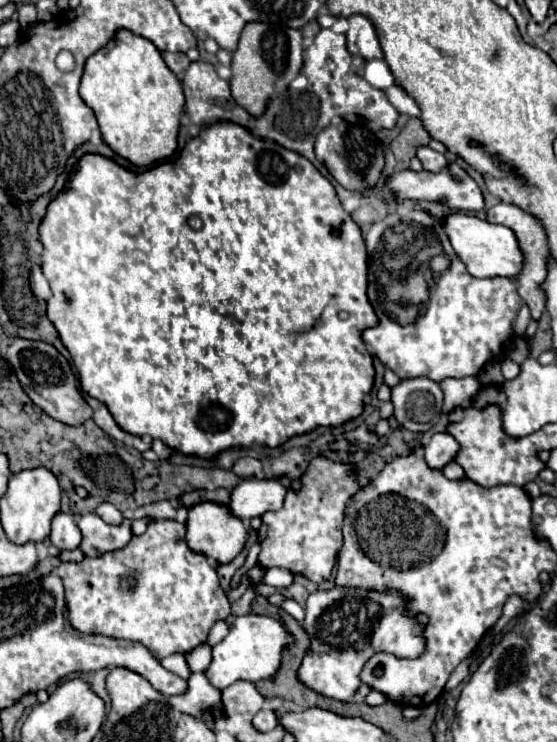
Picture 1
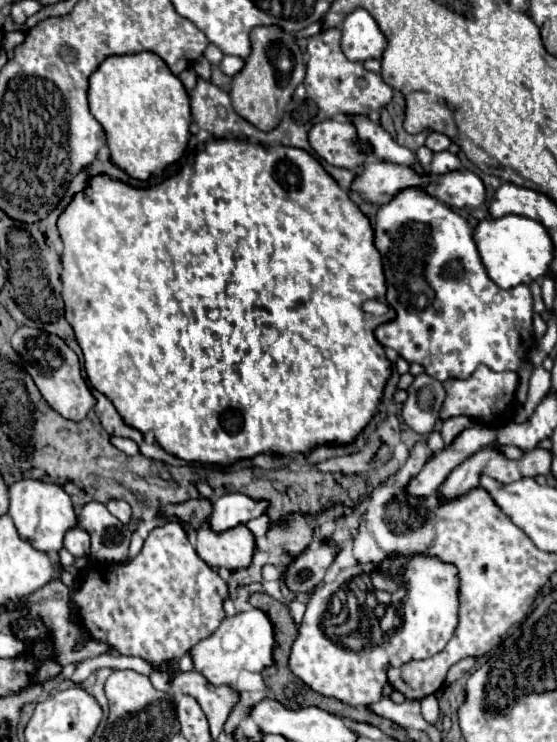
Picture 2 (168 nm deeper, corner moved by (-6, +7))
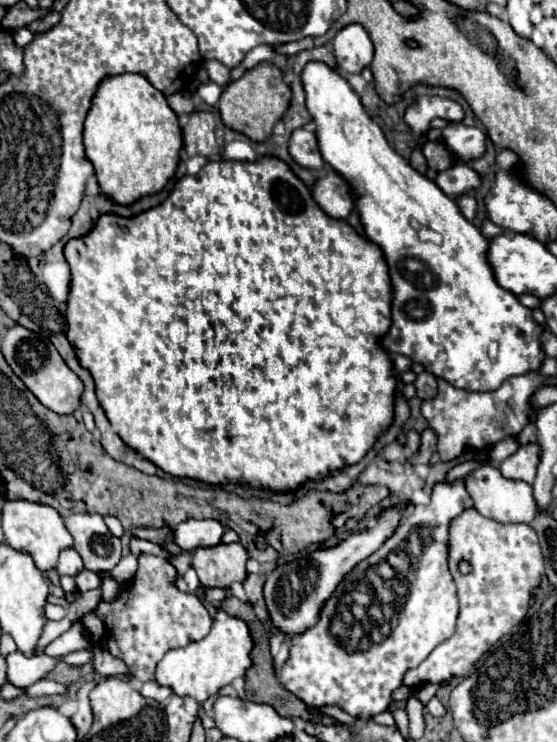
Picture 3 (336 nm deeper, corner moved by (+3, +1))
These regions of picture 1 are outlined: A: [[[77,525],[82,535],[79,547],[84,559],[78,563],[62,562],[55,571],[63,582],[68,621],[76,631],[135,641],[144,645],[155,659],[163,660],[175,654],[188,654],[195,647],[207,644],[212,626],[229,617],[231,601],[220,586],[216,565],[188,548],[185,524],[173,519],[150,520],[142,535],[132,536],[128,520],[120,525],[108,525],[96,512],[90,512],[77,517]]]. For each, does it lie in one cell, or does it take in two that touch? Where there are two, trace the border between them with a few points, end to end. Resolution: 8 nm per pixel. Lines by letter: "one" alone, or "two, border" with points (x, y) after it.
A: two, border (133, 536), (121, 548), (110, 550), (100, 556), (86, 556), (84, 558)

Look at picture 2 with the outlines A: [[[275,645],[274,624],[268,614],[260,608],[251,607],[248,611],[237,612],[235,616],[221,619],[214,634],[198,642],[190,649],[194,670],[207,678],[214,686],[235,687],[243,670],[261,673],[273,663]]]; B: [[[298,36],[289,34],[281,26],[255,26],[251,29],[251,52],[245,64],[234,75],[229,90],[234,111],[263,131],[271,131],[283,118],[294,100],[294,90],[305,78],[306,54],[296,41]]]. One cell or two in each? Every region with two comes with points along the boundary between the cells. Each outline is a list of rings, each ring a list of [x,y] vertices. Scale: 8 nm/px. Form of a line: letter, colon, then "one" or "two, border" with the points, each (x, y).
A: one
B: one

